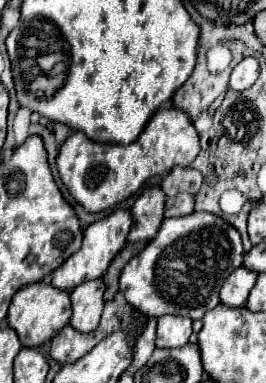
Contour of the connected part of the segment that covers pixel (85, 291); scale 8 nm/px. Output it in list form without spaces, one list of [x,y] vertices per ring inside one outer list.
[[[94,279],[82,283],[80,287],[72,289],[72,317],[70,325],[80,333],[90,333],[98,327],[100,315],[104,309],[104,283],[102,279]]]

